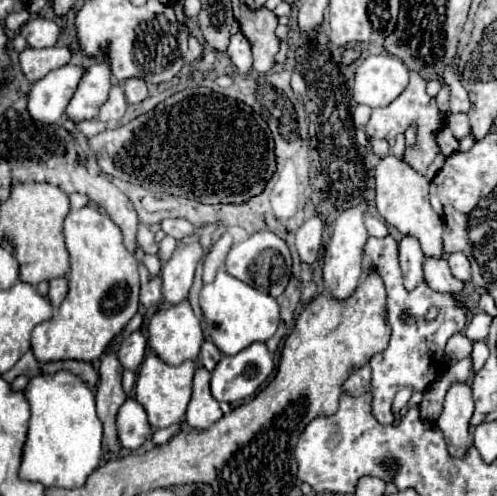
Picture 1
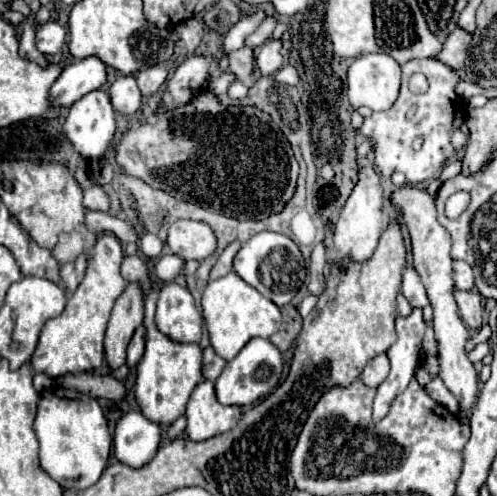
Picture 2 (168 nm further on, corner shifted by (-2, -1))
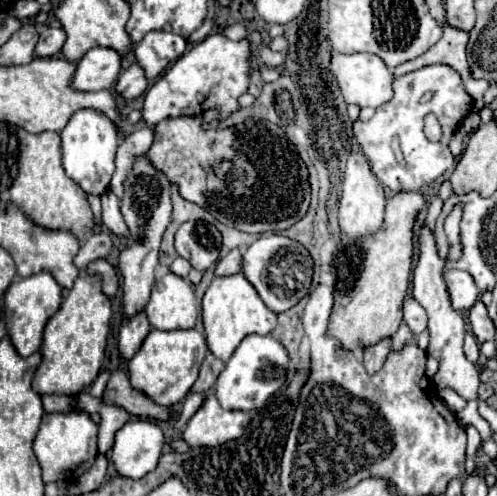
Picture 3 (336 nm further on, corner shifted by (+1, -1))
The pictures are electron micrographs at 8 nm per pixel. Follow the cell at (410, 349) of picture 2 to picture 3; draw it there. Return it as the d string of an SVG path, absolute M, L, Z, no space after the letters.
M402 324L400 326L400 330L394 334L394 338L392 338L392 348L394 350L400 350L408 340L412 338L412 332L410 332L410 328L406 326L406 324Z

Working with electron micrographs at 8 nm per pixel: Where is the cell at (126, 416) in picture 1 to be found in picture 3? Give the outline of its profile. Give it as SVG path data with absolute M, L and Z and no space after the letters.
M132 418L118 430L110 458L120 476L136 480L158 466L162 446L164 434L156 422Z

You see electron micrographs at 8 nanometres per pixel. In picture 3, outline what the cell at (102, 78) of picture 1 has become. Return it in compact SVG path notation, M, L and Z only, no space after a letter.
M96 110L76 112L62 130L62 166L70 180L74 180L86 194L102 196L114 174L114 158L118 148L116 126Z

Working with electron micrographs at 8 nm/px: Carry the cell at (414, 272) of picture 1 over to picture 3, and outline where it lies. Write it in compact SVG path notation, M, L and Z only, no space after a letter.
M406 298L404 302L404 322L408 324L414 336L426 330L426 310L414 298Z

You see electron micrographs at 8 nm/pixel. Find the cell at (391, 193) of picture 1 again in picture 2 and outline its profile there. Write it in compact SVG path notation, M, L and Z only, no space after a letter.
M405 186L389 196L393 208L405 222L409 234L411 234L411 248L413 248L413 264L427 288L429 302L433 306L433 328L435 328L435 338L439 342L439 376L443 384L451 390L451 394L457 398L459 409L455 413L458 419L467 416L471 407L475 404L478 396L478 374L473 368L473 364L467 360L465 354L465 340L467 340L467 328L463 320L457 316L457 304L455 298L451 296L453 290L453 278L451 278L451 236L447 230L439 224L437 220L437 210L435 210L435 200L433 196L419 188L419 186Z

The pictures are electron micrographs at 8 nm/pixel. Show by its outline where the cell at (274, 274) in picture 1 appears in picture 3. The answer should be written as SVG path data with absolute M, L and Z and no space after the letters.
M278 234L260 236L246 250L242 260L244 276L256 288L262 302L276 314L290 310L292 306L296 306L296 302L300 302L306 296L312 284L312 266L314 266L314 260L300 242L286 236L278 236Z

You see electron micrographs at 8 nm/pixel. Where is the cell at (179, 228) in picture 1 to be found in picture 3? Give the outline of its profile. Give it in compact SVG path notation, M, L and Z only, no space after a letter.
M184 222L176 232L176 252L200 272L218 262L220 246L222 236L218 228L208 222Z

